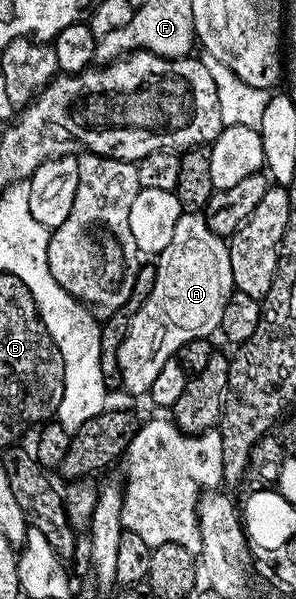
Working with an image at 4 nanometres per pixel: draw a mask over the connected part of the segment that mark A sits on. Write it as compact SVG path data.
M182 212L179 223L175 223L171 243L156 254L155 264L155 283L145 302L132 310L127 335L117 356L121 389L141 395L148 394L163 363L176 358L183 343L196 337L208 338L209 332L220 326L223 307L227 307L227 299L235 291L226 238L210 231L204 212Z

